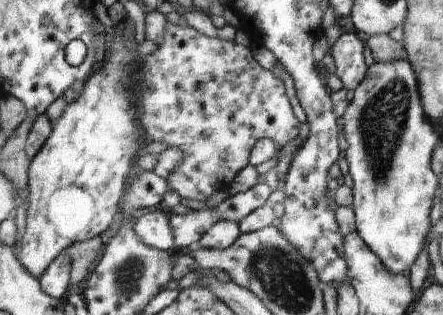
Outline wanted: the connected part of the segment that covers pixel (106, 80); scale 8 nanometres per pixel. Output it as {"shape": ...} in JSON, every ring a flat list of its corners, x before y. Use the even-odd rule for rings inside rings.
{"shape":[[126,16,115,26,114,41,107,43,104,59,98,69,84,82,80,98,66,108,60,119,53,123,52,134,48,136,38,154,32,158,30,167,30,204,28,206,27,228,18,249,21,264,32,276,40,279,53,261,66,249,79,241,89,240,104,233,116,221,118,198,126,188,126,178,132,170,132,158,140,146,138,126,134,130,134,110,126,96,130,60,138,62,136,42,123,36,125,28,135,28,134,22]]}

